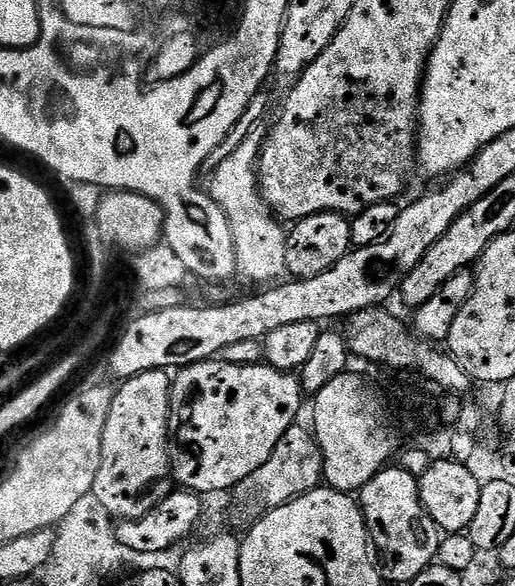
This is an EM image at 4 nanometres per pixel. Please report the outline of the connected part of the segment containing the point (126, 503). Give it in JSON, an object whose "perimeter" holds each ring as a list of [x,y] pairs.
{"perimeter":[[[152,370],[126,378],[116,387],[111,412],[107,412],[107,424],[103,424],[99,472],[92,492],[115,520],[136,520],[147,516],[174,493],[174,483],[169,479],[170,385],[171,378],[166,371]]]}

